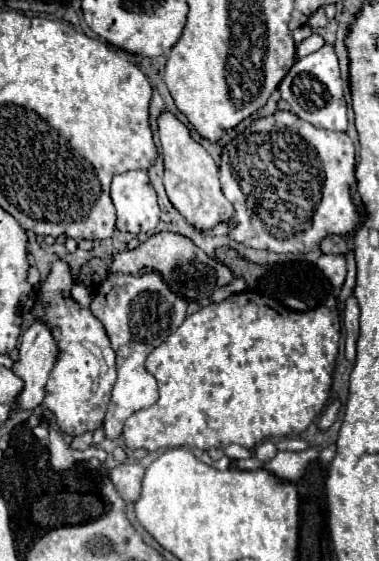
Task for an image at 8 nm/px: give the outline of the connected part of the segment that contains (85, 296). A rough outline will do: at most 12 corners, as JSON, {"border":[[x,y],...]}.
{"border":[[82,284],[72,288],[72,298],[84,308],[92,304],[92,292]]}

